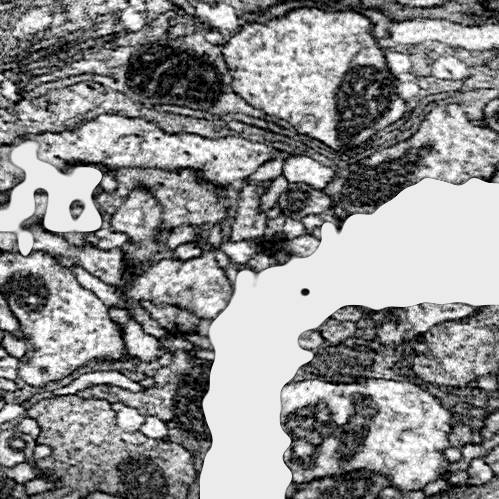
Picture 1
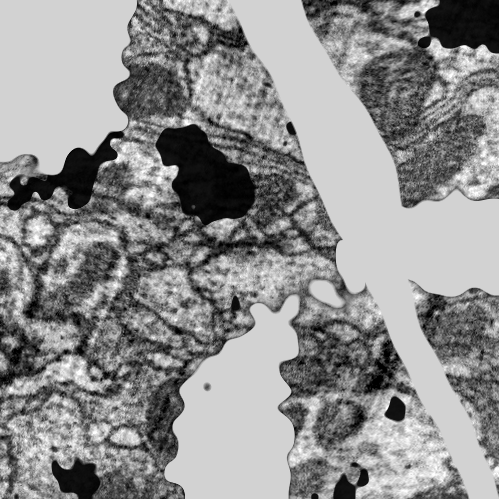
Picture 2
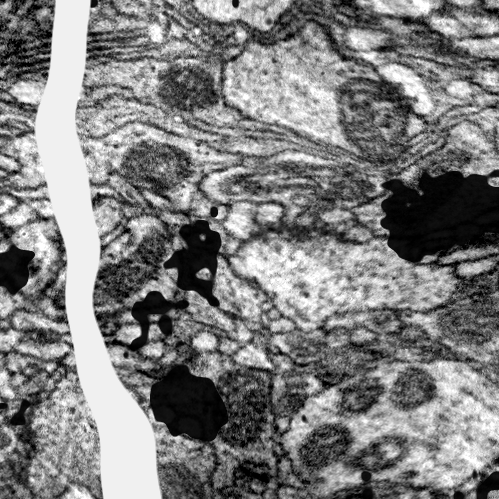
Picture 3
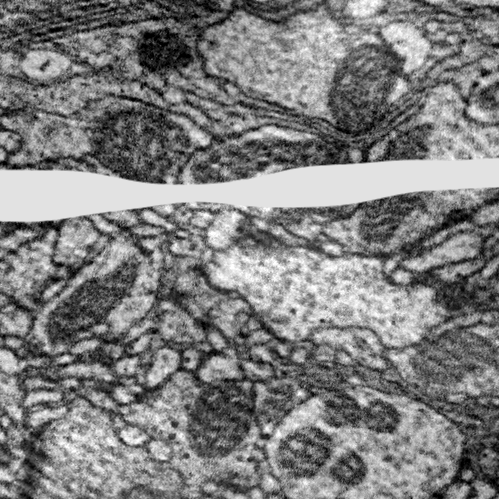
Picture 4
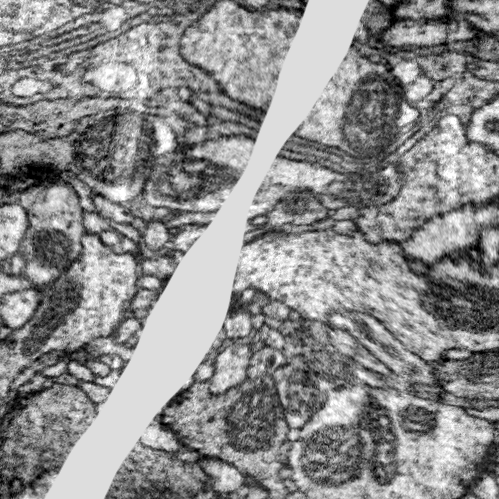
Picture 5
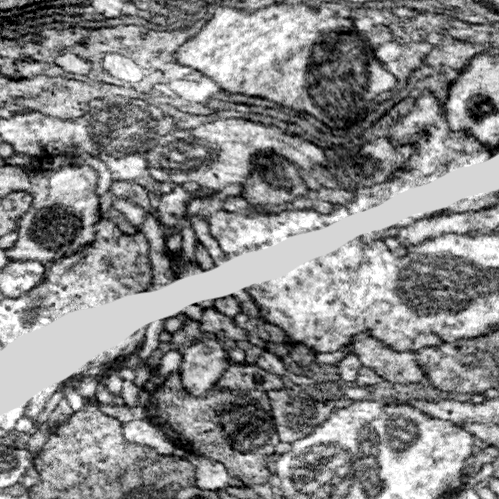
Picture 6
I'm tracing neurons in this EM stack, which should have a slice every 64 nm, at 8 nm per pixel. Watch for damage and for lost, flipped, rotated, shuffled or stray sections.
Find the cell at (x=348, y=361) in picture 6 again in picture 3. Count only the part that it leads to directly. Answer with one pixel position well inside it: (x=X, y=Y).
(x=336, y=339)

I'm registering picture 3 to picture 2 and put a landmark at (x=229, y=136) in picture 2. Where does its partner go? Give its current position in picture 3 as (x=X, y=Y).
(x=268, y=128)

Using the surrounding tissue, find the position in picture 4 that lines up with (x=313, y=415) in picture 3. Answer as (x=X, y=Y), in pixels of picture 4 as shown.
(x=295, y=422)

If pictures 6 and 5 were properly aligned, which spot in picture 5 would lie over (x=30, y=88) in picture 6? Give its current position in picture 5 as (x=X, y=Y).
(x=27, y=112)

